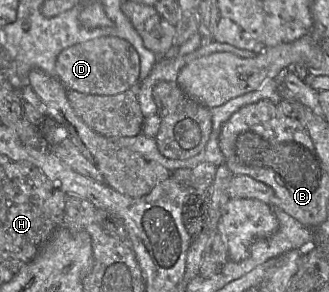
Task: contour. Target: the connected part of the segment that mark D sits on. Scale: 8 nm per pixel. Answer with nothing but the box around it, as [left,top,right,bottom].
[56,36,140,95]

